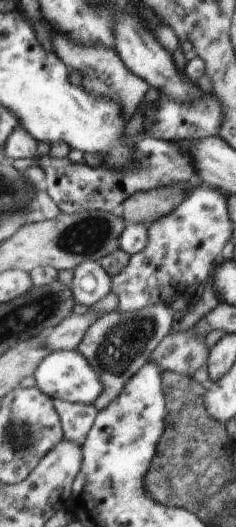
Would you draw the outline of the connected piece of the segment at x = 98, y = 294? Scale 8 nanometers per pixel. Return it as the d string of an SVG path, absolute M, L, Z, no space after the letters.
M93 260L82 262L74 268L70 290L77 304L91 309L98 300L105 298L112 290L111 278L99 262Z

